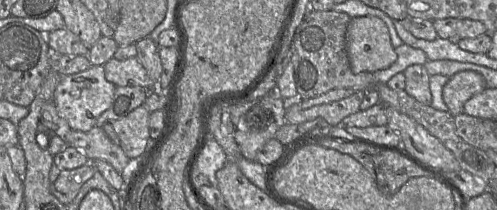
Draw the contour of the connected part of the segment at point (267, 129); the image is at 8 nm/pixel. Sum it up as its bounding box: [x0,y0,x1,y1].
[234,84,286,161]

